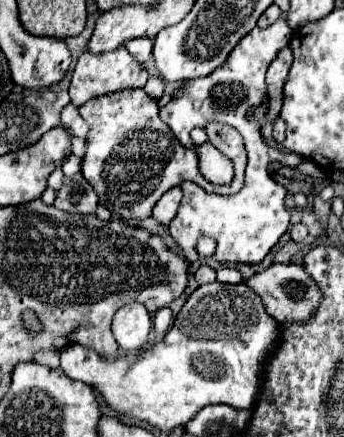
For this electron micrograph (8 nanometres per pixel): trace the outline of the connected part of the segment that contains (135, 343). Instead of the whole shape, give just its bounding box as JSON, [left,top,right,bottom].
[113,304,151,352]

